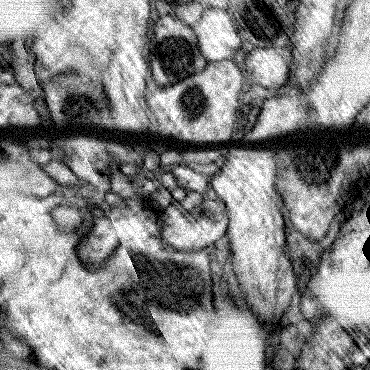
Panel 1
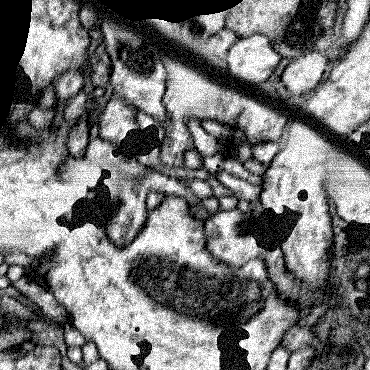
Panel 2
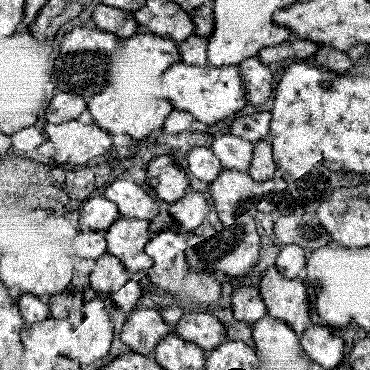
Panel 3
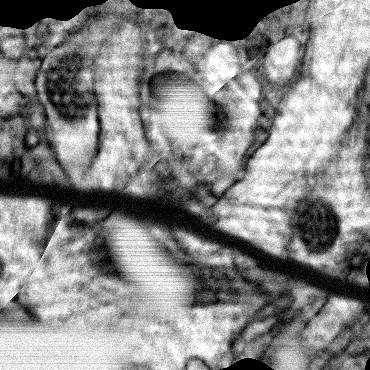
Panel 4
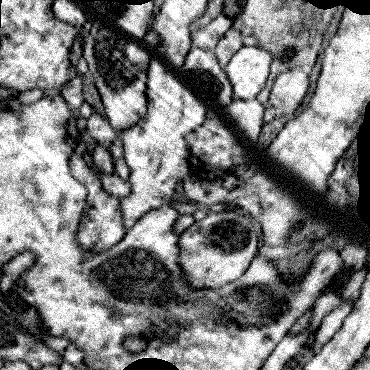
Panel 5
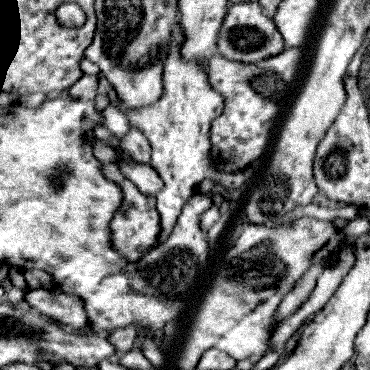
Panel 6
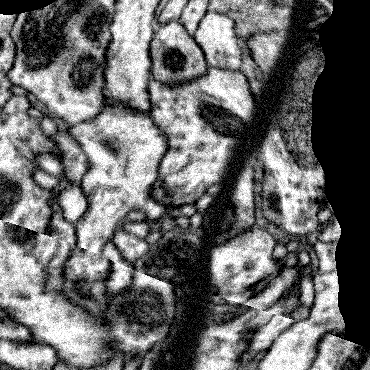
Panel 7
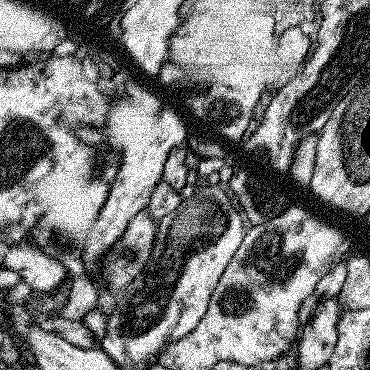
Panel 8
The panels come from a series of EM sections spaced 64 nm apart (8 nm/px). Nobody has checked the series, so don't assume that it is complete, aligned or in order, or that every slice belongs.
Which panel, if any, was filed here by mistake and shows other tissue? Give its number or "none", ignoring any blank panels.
3

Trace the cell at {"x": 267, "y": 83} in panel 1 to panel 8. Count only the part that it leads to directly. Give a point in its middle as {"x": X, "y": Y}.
{"x": 293, "y": 46}

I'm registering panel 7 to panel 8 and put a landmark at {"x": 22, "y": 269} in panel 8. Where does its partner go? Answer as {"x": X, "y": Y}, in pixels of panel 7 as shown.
{"x": 41, "y": 325}

